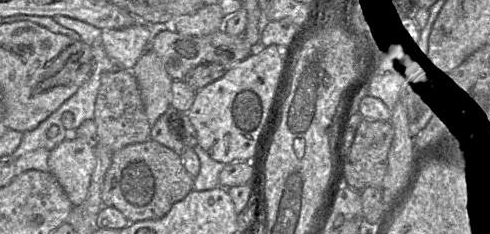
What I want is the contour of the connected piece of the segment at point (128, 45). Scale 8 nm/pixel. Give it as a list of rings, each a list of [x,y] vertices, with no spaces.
[[[144,22],[124,29],[102,29],[102,45],[109,58],[132,72],[139,57],[147,50],[156,29]]]

